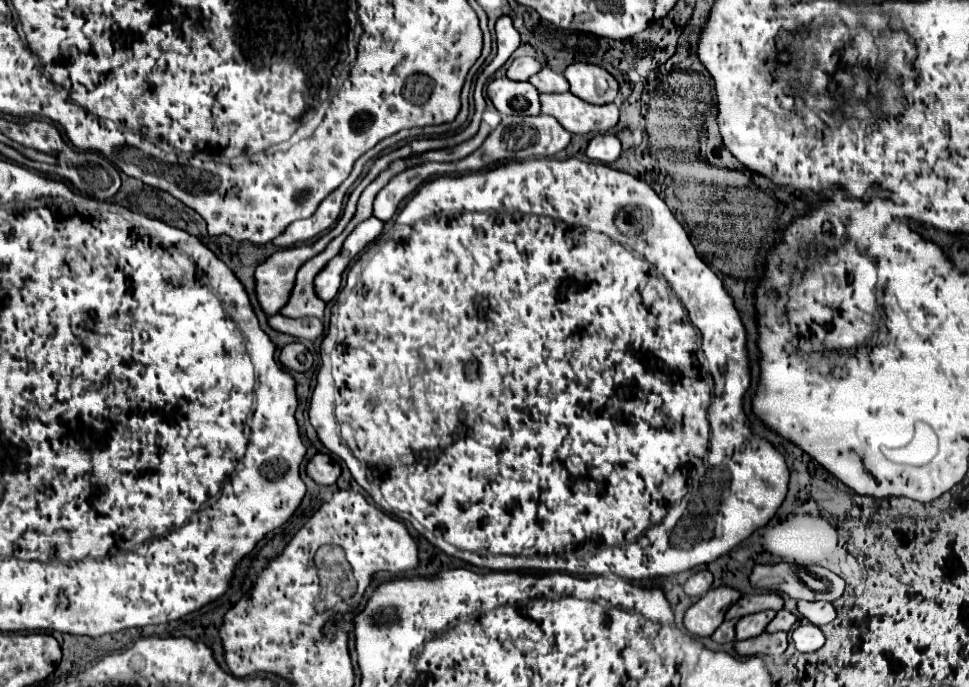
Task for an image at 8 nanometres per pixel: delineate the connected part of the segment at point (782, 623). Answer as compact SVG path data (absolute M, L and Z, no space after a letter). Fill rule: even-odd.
M782 608L776 616L774 616L774 620L768 624L768 632L778 632L778 630L784 630L784 632L788 632L794 624L796 624L796 620L798 620L798 616L796 614L792 614L790 610L786 610L786 608Z

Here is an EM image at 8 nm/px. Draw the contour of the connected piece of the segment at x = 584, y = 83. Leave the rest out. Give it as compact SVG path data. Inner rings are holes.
M578 62L578 64L570 64L564 72L566 80L570 82L570 92L576 94L578 98L590 102L590 104L610 104L614 102L614 98L618 96L618 82L616 78L606 72L602 66L596 66L596 64L584 64L584 62Z

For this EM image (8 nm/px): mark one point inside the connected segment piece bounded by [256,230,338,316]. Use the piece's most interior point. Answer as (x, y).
(275, 278)

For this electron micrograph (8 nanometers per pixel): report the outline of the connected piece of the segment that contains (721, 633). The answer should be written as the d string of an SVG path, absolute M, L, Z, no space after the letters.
M726 620L722 622L716 632L712 634L712 640L718 642L718 644L726 644L726 642L732 642L734 640L734 626L736 626L736 620Z

